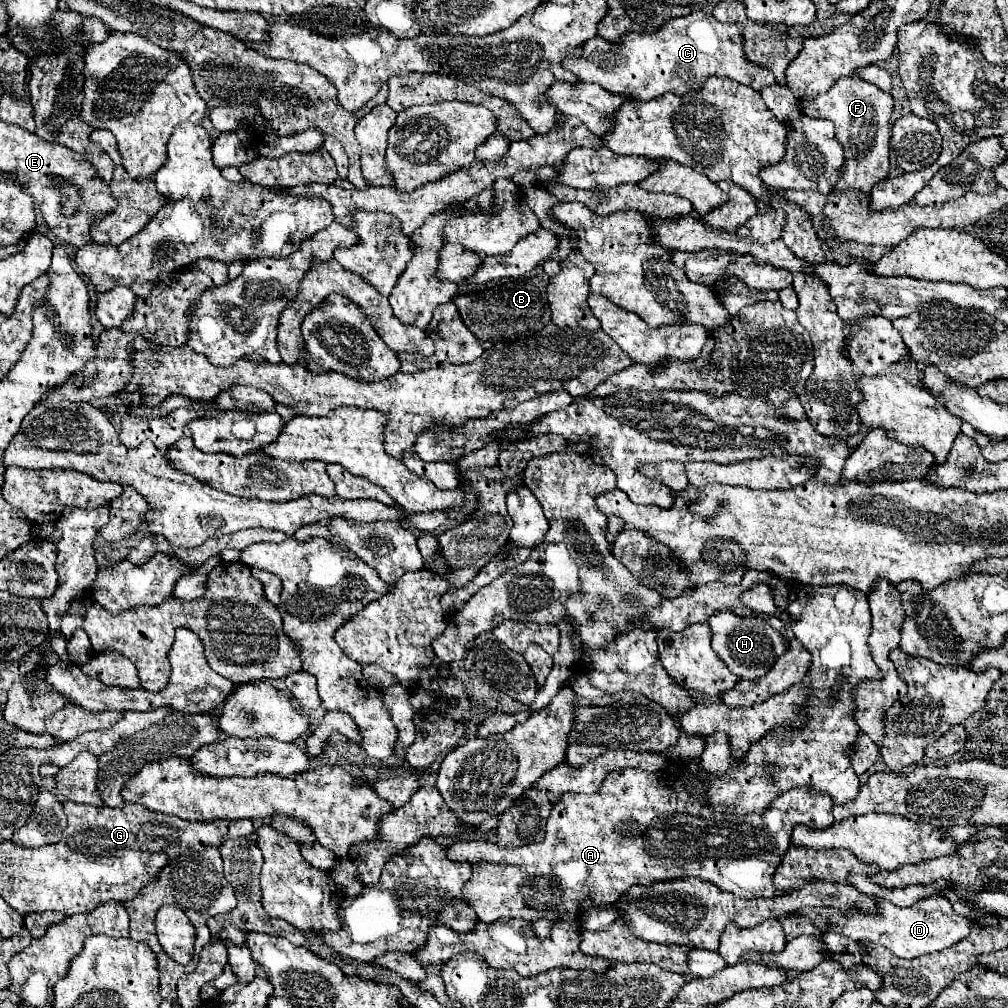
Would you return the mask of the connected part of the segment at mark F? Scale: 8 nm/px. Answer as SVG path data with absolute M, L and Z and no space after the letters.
M841 78L827 90L825 94L817 94L815 98L801 100L801 112L809 118L827 118L835 124L835 136L845 148L845 164L841 168L839 182L835 192L843 190L861 190L871 192L871 188L889 176L889 138L891 138L891 112L893 112L893 98L891 94L879 90L875 84L865 82L863 78Z

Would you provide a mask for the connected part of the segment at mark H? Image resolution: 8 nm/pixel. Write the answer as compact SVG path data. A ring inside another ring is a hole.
M731 612L713 614L709 618L709 626L713 630L713 648L719 658L727 664L727 668L745 680L757 680L767 670L771 670L773 662L789 648L789 642L783 638L781 632L771 628L759 616L737 616Z

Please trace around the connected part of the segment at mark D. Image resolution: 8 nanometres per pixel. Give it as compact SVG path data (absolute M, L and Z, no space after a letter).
M931 896L911 908L899 908L885 900L877 900L877 906L879 914L875 916L865 916L859 910L851 910L849 914L839 914L835 910L803 910L803 916L807 916L821 932L833 930L857 942L867 940L873 944L881 944L889 948L895 956L905 960L945 950L955 942L967 938L967 934L971 932L971 920L959 916L945 896Z

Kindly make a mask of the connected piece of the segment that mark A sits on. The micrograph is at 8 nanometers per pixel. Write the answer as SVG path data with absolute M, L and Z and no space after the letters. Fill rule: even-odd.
M623 768L611 772L597 794L563 794L547 818L545 842L519 848L503 848L489 842L455 842L447 856L455 862L471 862L473 874L463 894L481 922L507 918L557 920L563 914L583 914L591 906L615 904L631 886L653 886L655 882L679 878L703 878L739 898L775 898L787 894L775 888L773 874L791 846L793 828L803 824L811 830L833 826L831 796L817 790L793 788L777 796L763 814L723 814L709 806L705 798L691 798L679 782L663 772Z

